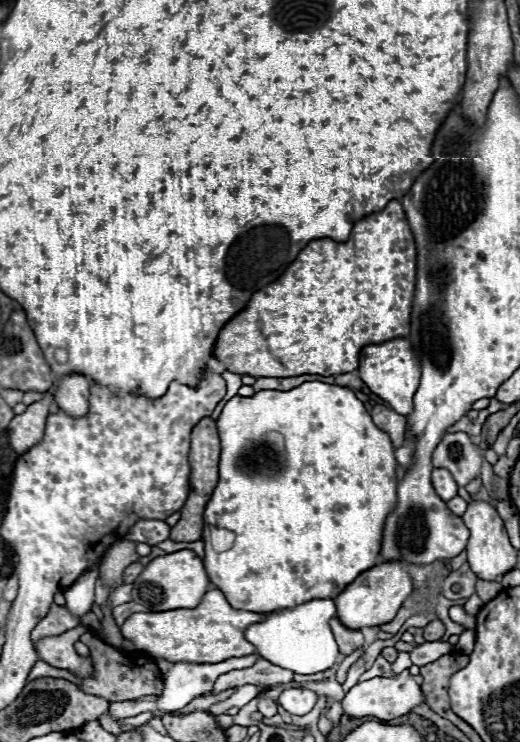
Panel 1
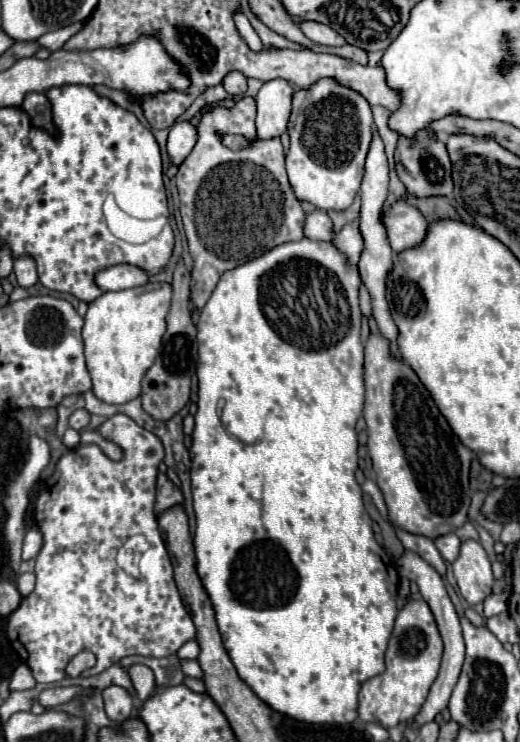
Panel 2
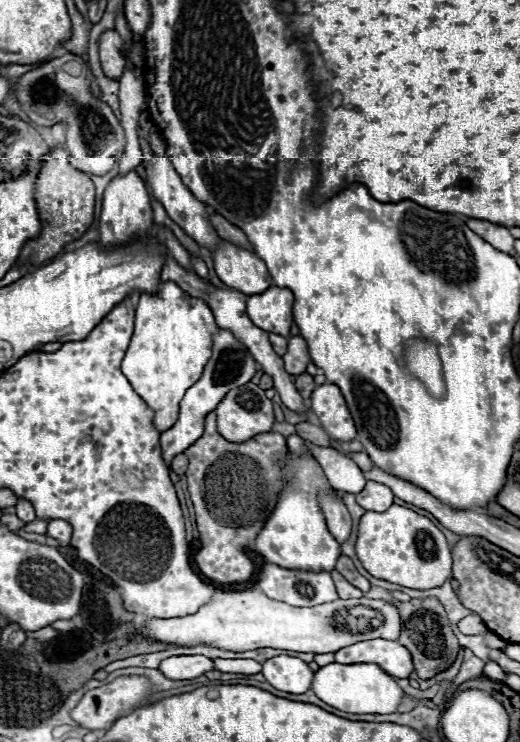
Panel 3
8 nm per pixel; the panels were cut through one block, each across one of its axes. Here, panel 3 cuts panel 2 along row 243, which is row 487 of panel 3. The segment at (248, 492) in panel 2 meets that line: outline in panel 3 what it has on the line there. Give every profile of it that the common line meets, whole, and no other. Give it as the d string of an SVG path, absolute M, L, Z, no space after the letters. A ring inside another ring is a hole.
M290 454L288 460L288 478L294 480L288 490L284 490L284 498L276 504L276 510L272 512L272 518L264 524L264 530L256 538L256 552L264 556L266 562L288 568L288 570L326 570L332 572L336 566L336 560L340 556L340 544L330 536L324 514L318 506L318 490L330 490L332 486L326 480L320 464L312 458L300 458ZM304 478L306 478L306 490L304 490Z

